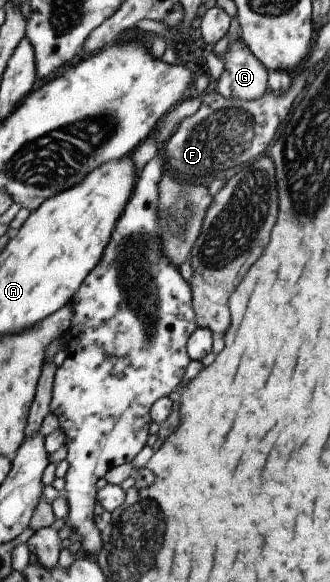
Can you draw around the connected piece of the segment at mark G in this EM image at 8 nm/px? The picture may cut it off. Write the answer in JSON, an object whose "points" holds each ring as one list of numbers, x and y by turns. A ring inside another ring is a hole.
{"points":[[243,40,229,45,223,59,224,70,217,80,217,85,225,98,241,98,243,102,255,102,267,94,270,72]]}

